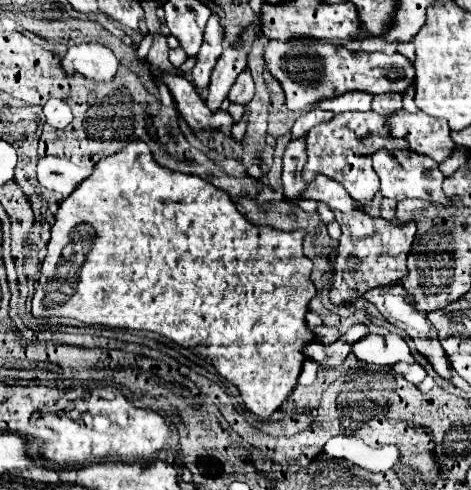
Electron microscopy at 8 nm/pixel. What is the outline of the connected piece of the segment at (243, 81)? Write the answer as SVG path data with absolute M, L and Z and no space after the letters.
M246 68L246 70L242 70L242 72L240 72L240 76L236 78L234 86L230 88L228 98L230 98L230 102L248 104L248 102L252 100L252 96L254 96L254 80L252 80L250 70Z

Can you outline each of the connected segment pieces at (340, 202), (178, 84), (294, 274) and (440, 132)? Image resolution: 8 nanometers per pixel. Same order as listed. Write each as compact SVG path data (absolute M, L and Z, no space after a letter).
M318 174L312 180L312 184L306 186L302 198L328 202L336 212L338 224L342 226L342 236L338 240L338 256L332 274L332 292L330 292L330 300L334 304L354 300L358 292L364 294L374 286L400 282L406 276L406 256L410 254L410 246L416 234L414 222L394 224L380 216L372 218L368 212L356 206L356 202L348 196L348 192L340 184L336 184L336 180L324 174Z
M160 74L158 82L166 82L166 86L170 88L170 94L176 100L180 114L184 116L184 120L188 122L188 126L192 130L218 130L220 126L232 126L234 124L232 116L228 112L224 112L222 108L212 112L204 104L204 98L194 88L194 84L190 80L186 80L184 76Z
M130 138L124 150L106 156L100 160L92 174L66 198L60 202L60 208L56 212L56 222L52 226L52 236L48 240L48 254L42 260L42 270L36 286L36 294L32 298L32 314L34 316L70 316L76 318L84 326L108 326L108 328L134 328L134 330L152 330L168 340L190 348L196 356L208 360L214 364L214 368L228 378L232 384L238 386L244 404L250 412L260 416L262 420L268 420L274 410L282 406L282 402L288 398L288 394L296 388L304 354L302 348L314 340L314 334L306 322L306 310L310 300L318 294L314 282L310 280L312 274L312 262L302 252L306 232L294 230L294 232L282 232L276 228L260 228L248 222L246 216L242 216L232 202L232 198L212 186L210 182L202 180L200 176L190 176L182 172L172 172L168 168L162 168L152 152L148 152L148 146L144 140Z
M400 112L388 118L390 134L404 136L410 142L410 148L420 154L432 156L436 162L442 162L454 150L454 142L450 138L450 128L446 120L436 120L424 112L408 114Z

